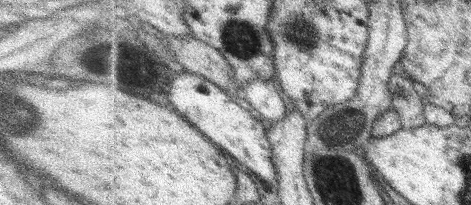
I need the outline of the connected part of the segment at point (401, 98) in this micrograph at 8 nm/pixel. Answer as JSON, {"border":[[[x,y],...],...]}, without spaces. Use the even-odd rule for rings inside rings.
{"border":[[[399,69],[391,79],[390,89],[394,97],[394,109],[401,116],[404,129],[417,129],[428,124],[425,117],[424,97],[413,85],[414,79]]]}

